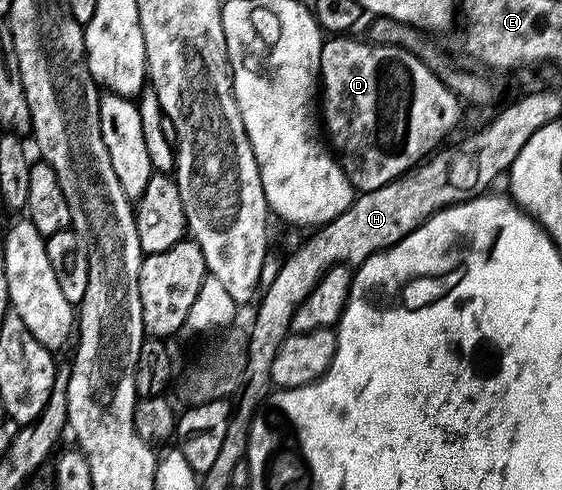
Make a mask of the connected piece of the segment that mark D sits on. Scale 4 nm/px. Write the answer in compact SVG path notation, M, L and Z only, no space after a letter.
M356 36L324 38L320 53L322 126L353 191L363 192L404 177L435 151L441 145L439 142L459 124L462 102L427 61L419 58L419 53L403 46L384 46L381 42L352 37Z

